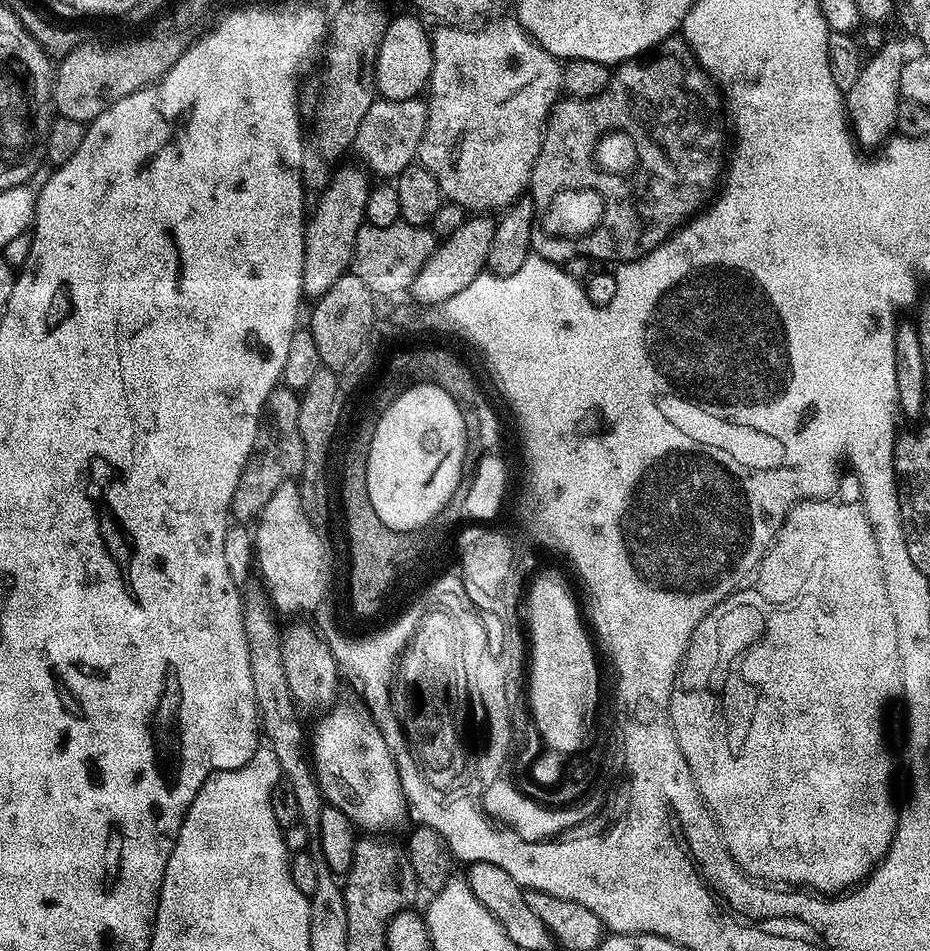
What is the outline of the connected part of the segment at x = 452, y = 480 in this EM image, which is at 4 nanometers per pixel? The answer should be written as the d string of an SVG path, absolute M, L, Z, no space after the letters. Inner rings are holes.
M425 382L426 384L416 384L413 386L413 388L408 388L405 390L404 393L401 394L400 397L395 397L395 400L384 410L379 413L379 416L384 419L384 424L379 428L380 432L376 432L372 437L372 444L370 446L370 450L368 452L368 457L370 459L370 472L373 477L380 476L380 484L384 488L396 488L392 492L392 500L396 504L407 504L406 508L408 511L412 512L410 514L412 520L419 520L420 523L424 524L424 522L421 520L424 518L425 520L428 520L428 516L432 516L432 512L436 512L437 508L440 508L440 505L444 504L445 500L448 500L449 492L452 492L452 488L456 488L456 479L458 476L460 476L460 467L466 464L466 461L468 460L468 434L470 438L470 424L467 420L464 421L464 418L466 418L466 412L464 408L461 407L461 403L459 400L456 400L454 396L452 396L450 393L447 392L446 388L440 388L439 385L433 383L433 382Z

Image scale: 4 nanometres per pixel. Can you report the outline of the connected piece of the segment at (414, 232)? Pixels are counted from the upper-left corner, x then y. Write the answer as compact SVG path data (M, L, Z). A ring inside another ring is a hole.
M397 222L385 228L365 226L356 235L354 273L373 289L381 288L385 294L394 291L407 293L414 278L437 247L437 237L433 236L431 227L428 226L407 222Z

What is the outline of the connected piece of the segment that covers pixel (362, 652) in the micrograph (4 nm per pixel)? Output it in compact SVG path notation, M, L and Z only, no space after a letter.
M404 616L401 617L400 622L390 624L384 630L366 636L348 636L334 626L328 627L322 634L335 659L339 673L343 677L345 675L351 684L362 692L366 702L365 707L372 713L373 720L379 725L383 736L393 748L399 748L403 742L405 744L406 738L403 727L394 723L394 714L390 710L389 682L395 666L397 669L399 660L407 649L413 628L409 618Z

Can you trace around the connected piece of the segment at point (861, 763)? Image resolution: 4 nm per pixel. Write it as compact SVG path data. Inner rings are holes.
M821 498L818 500L802 500L792 508L792 518L788 521L788 527L784 530L777 548L770 550L761 561L758 569L758 580L760 585L755 589L758 594L758 630L754 626L754 638L742 644L740 648L726 652L720 642L720 628L726 624L724 616L738 610L733 596L728 596L714 610L702 618L704 623L704 646L688 646L687 653L680 665L680 670L676 674L676 680L672 684L672 697L668 707L668 717L672 719L672 729L676 735L678 746L690 766L690 774L694 778L696 788L700 791L700 799L704 801L704 807L712 813L712 819L716 822L716 827L720 830L720 839L723 840L728 853L732 855L732 861L740 867L745 876L757 881L767 882L772 886L803 886L816 894L840 894L845 890L851 890L861 882L871 876L877 864L883 860L888 852L888 847L892 845L892 839L896 833L896 818L898 815L898 804L892 801L892 760L888 757L888 748L884 745L884 711L888 708L888 703L892 699L901 695L900 683L902 674L900 673L900 663L898 662L898 630L894 630L894 614L890 602L886 598L886 582L882 578L882 562L878 558L878 542L874 538L874 530L870 526L868 517L864 515L863 507L852 502L841 502L836 498Z

